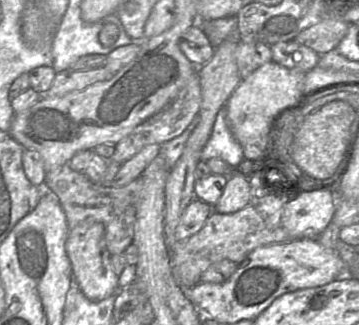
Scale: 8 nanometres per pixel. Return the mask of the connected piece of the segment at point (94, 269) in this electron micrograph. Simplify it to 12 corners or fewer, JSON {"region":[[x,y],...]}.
{"region":[[102,223],[69,229],[73,278],[90,300],[120,290]]}

